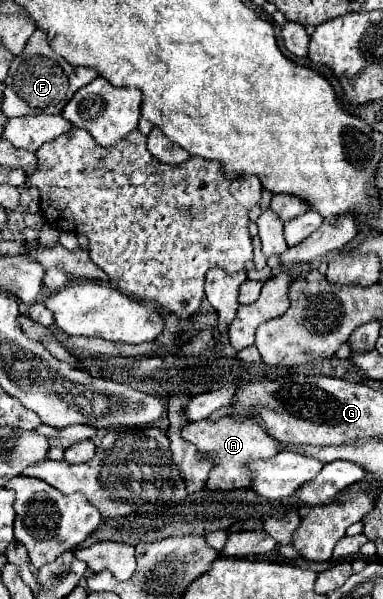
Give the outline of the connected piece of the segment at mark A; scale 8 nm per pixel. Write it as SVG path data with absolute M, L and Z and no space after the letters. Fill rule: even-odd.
M228 416L220 418L218 422L200 420L194 424L186 424L182 428L182 438L190 444L194 444L200 452L208 454L214 460L214 466L210 470L206 488L208 490L238 490L238 488L250 488L250 476L246 476L244 466L252 460L272 458L276 454L276 442L268 436L268 432L258 424L258 420L230 420Z

